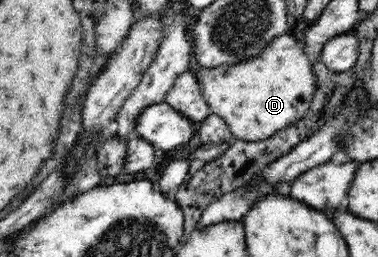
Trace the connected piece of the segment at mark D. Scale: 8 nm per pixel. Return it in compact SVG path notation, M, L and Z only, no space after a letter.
M292 30L289 36L277 36L260 57L228 67L201 68L196 78L211 111L226 121L234 139L260 142L308 114L317 90L314 62L306 53Z

